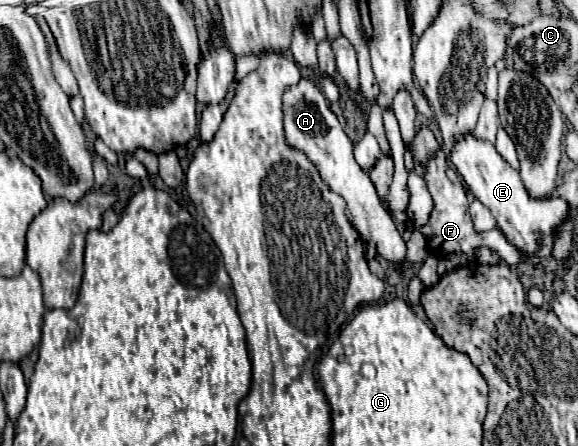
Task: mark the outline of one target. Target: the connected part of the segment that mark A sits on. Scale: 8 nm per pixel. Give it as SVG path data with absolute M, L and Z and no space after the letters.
M303 77L297 87L289 89L285 93L283 103L285 103L285 137L287 137L287 143L295 149L301 149L317 165L323 181L347 201L347 207L353 215L353 225L359 231L359 235L367 243L373 241L377 247L377 253L385 261L389 261L391 265L403 263L405 251L407 251L405 241L401 239L391 215L381 207L381 201L375 193L371 179L355 163L353 143L345 135L335 113L329 109L329 103L327 103L325 95L319 91L319 87L313 81Z

